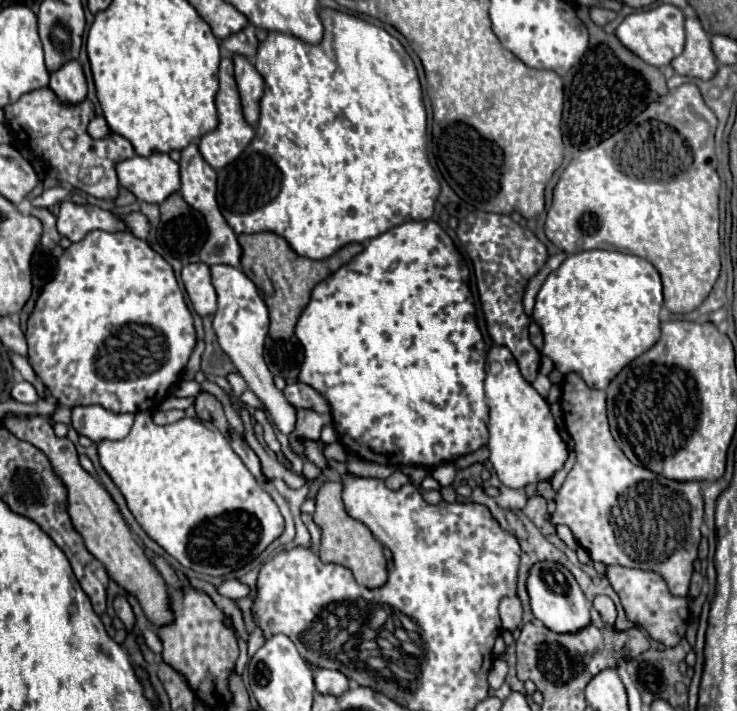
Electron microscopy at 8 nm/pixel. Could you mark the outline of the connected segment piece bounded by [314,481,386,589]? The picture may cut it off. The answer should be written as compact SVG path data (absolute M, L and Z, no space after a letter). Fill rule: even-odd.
M326 481L316 493L316 511L314 511L314 521L322 529L322 541L320 541L320 559L322 563L334 563L342 565L352 571L354 579L358 585L376 589L384 585L386 581L386 557L384 557L384 547L380 541L374 539L370 529L352 519L342 503L342 485L338 481Z

